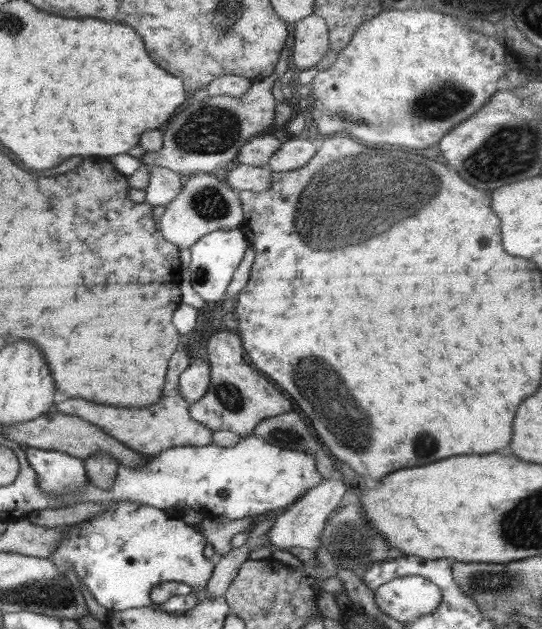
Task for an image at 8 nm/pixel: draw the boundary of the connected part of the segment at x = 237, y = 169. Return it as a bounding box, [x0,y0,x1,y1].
[227,164,272,193]

